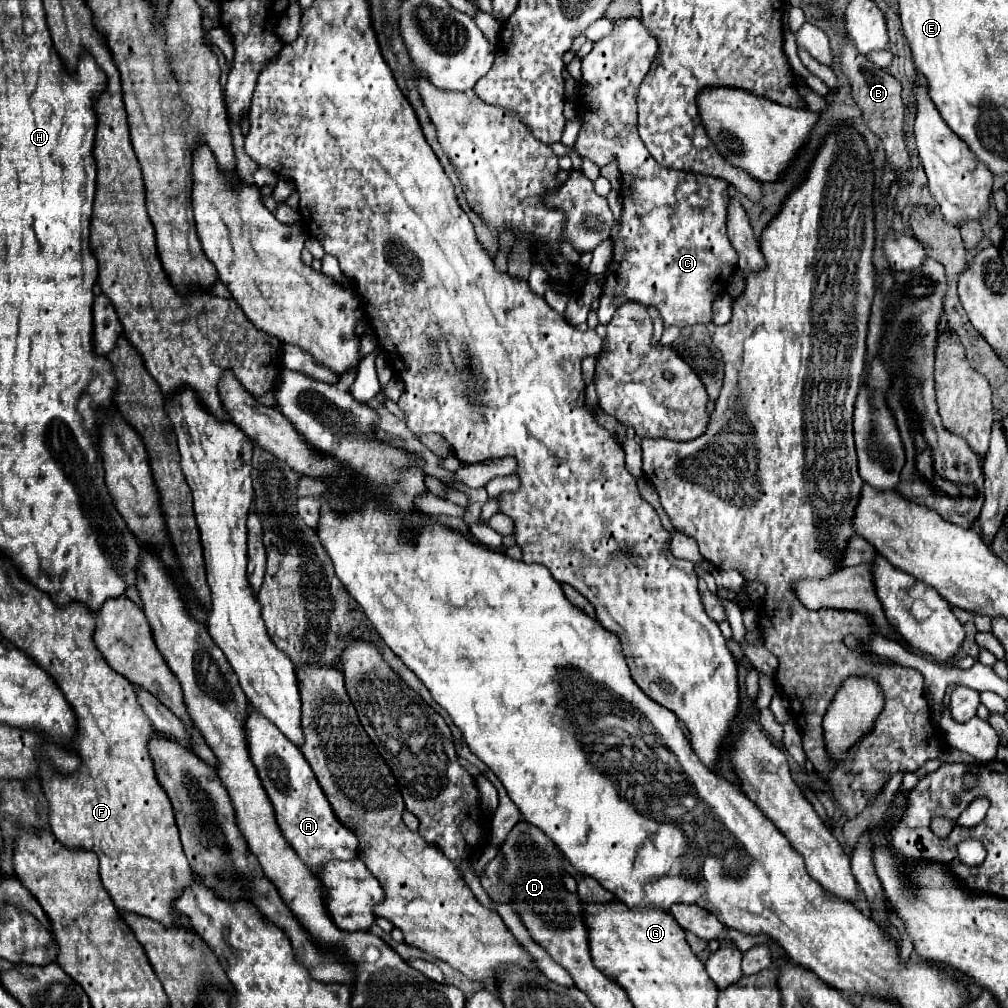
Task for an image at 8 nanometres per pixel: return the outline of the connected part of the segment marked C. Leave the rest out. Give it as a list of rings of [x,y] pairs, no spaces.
[[[636,17],[614,21],[612,31],[594,43],[592,51],[582,59],[582,79],[578,89],[578,115],[582,119],[582,129],[576,137],[576,153],[590,159],[598,167],[612,161],[618,163],[622,187],[622,217],[620,233],[614,241],[614,255],[602,279],[602,295],[598,307],[598,321],[608,325],[614,311],[624,301],[638,301],[646,307],[658,309],[664,327],[692,327],[698,323],[710,325],[712,303],[718,295],[726,291],[726,285],[736,269],[738,255],[726,233],[726,213],[728,213],[728,183],[718,177],[694,175],[668,169],[658,165],[648,153],[636,129],[636,95],[642,79],[650,71],[656,57],[658,43],[644,29],[642,21]]]

